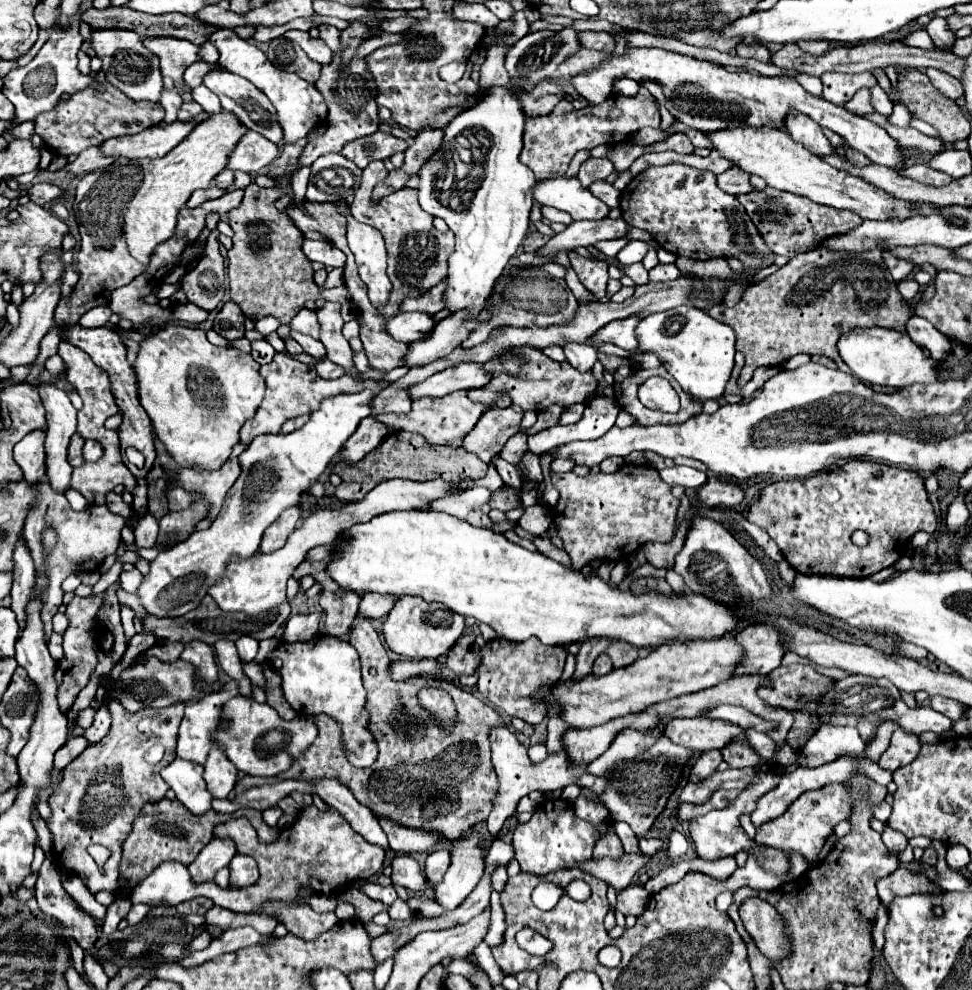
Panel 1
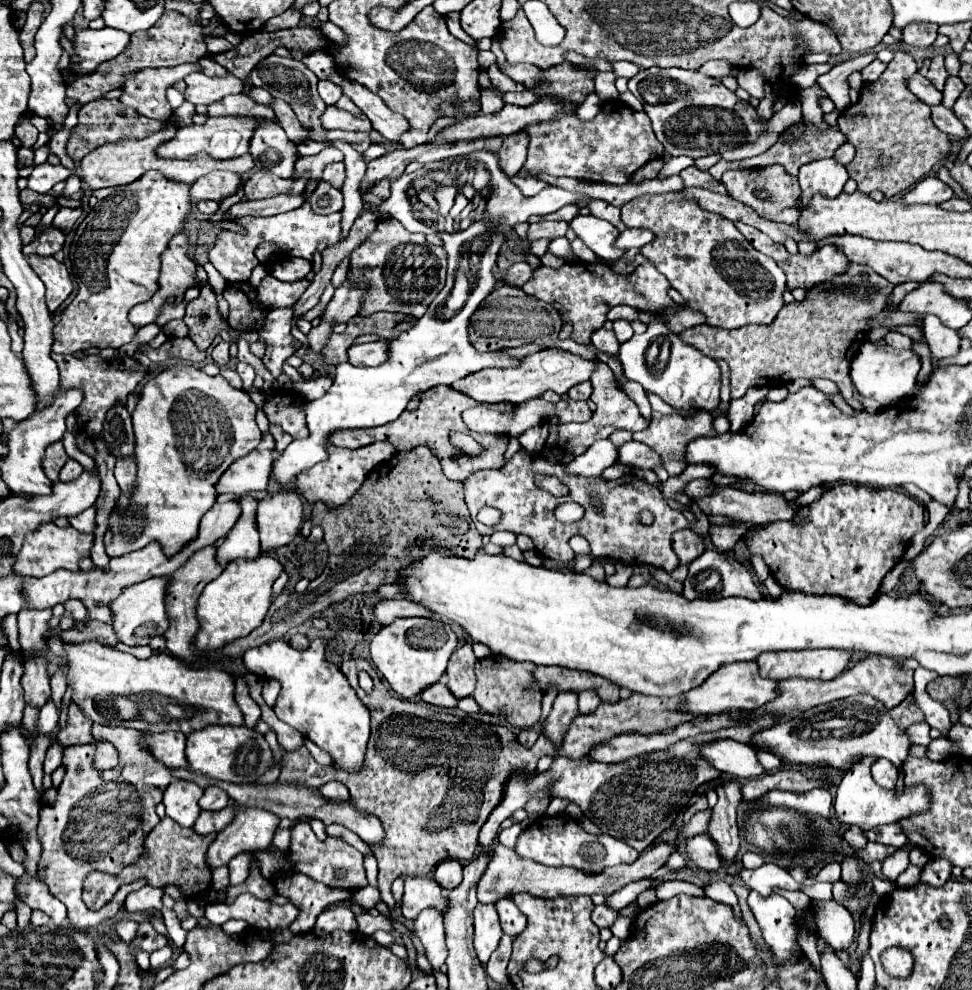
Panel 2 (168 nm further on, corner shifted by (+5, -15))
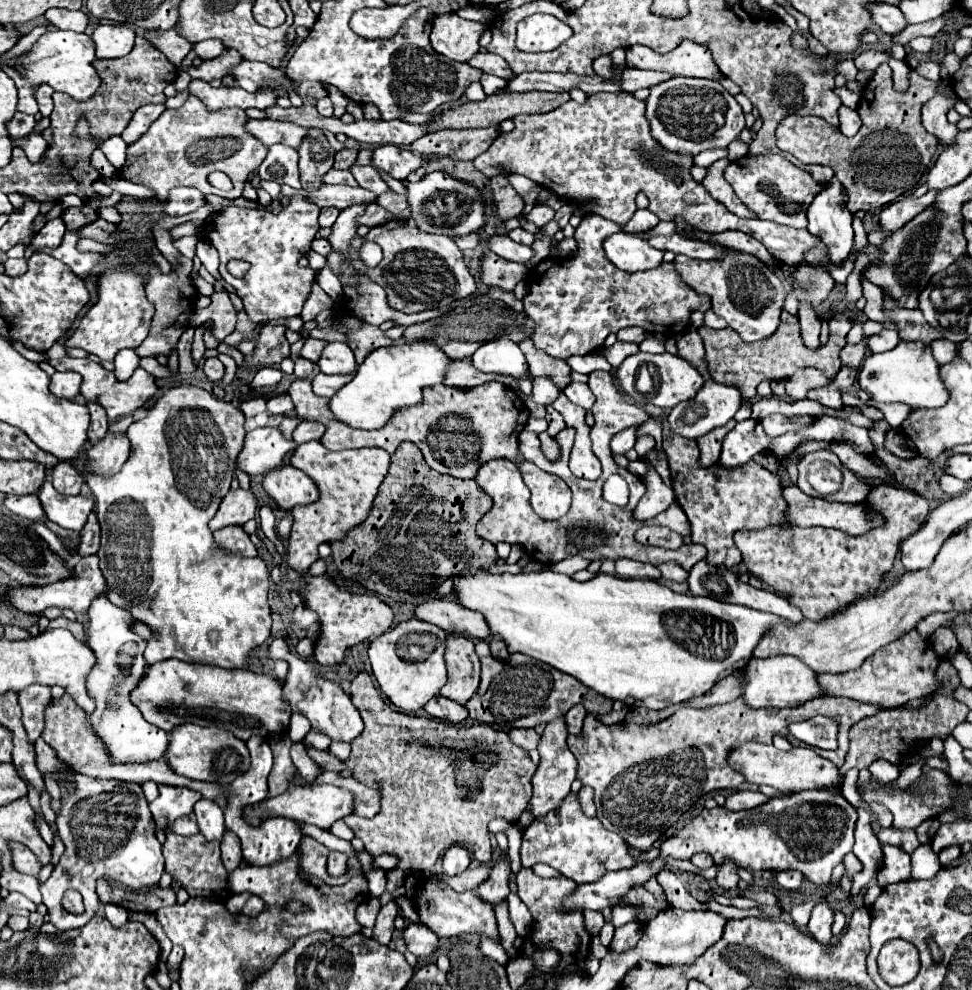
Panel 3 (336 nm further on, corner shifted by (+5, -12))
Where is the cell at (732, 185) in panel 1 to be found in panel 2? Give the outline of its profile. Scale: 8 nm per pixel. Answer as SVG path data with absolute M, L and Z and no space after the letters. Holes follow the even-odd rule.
M778 164L762 168L762 174L758 170L730 170L722 176L722 184L726 186L728 196L750 206L752 210L756 210L766 220L784 222L784 224L794 224L798 220L798 210L794 208L794 202L796 202L798 190L800 190L798 178L790 176Z

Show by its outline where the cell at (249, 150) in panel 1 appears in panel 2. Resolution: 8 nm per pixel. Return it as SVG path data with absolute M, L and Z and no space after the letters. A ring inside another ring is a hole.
M228 170L210 172L210 174L198 178L192 184L190 196L192 196L192 202L198 202L198 200L222 200L226 196L236 194L242 184L244 184L244 178L240 174L234 174L234 172L228 172Z

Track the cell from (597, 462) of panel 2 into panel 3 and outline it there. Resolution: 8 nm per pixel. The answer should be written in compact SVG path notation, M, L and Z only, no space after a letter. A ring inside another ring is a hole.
M630 427L622 433L618 433L614 439L612 439L612 453L626 453L634 447L636 443L636 431L638 427Z

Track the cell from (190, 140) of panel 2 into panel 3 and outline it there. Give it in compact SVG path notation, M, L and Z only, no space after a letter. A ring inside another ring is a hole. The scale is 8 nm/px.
M248 119L246 129L260 139L264 145L276 145L276 143L284 143L292 149L298 151L300 143L308 137L308 131L300 125L294 125L290 121L274 121L274 119Z

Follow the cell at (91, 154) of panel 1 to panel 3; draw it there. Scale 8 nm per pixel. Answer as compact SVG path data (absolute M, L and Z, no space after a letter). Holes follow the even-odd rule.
M188 95L182 107L166 107L162 115L148 127L148 133L128 147L128 157L120 173L128 181L154 189L160 201L166 201L166 195L174 187L196 187L206 194L206 198L209 195L219 195L224 199L238 199L242 197L242 187L250 173L258 169L268 155L268 147L246 133L246 121L246 113L240 109L210 111L198 97ZM212 171L226 173L234 189L226 192L214 188L206 181L208 173Z

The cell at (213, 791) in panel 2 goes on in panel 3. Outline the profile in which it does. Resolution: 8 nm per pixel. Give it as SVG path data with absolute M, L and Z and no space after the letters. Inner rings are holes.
M198 801L194 805L194 815L198 823L198 831L206 837L206 841L220 841L226 833L224 813L214 801Z

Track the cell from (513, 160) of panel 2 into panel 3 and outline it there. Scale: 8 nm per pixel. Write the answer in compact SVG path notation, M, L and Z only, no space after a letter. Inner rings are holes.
M506 175L490 179L490 199L496 205L496 215L498 215L500 223L506 223L508 219L520 217L520 213L524 211L524 201L506 183Z

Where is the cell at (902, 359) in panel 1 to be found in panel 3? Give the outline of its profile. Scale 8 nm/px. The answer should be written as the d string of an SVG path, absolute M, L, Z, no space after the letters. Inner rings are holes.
M900 341L898 347L886 353L868 355L858 371L860 387L878 403L906 403L910 411L938 409L948 401L948 389L940 381L940 365L932 355L930 345L920 341Z

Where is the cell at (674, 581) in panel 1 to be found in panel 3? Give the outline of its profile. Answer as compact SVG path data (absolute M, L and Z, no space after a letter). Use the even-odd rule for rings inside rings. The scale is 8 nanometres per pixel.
M668 561L668 563L660 563L658 565L660 573L662 573L662 579L668 579L668 581L676 581L676 583L682 583L688 579L688 571L682 569L678 563L674 561Z

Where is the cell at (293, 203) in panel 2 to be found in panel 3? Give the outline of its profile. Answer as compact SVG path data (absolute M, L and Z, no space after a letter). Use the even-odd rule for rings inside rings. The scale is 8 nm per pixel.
M326 185L320 193L312 193L310 201L318 207L336 207L336 209L348 209L350 205L358 203L376 203L376 195L362 187L348 187L348 185Z

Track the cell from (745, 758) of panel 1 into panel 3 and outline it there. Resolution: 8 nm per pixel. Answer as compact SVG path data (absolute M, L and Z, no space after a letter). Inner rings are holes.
M732 861L722 863L722 865L720 865L720 873L718 873L718 877L716 877L716 883L718 883L722 889L726 889L726 891L736 889L736 887L738 887L738 881L740 881L740 877L738 877L736 871L738 871L738 865L736 865L736 863L732 863Z

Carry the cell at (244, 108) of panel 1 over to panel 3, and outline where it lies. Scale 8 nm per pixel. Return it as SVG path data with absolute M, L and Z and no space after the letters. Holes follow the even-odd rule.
M272 145L268 157L258 167L258 175L264 181L276 181L278 185L300 189L298 153L286 145Z

